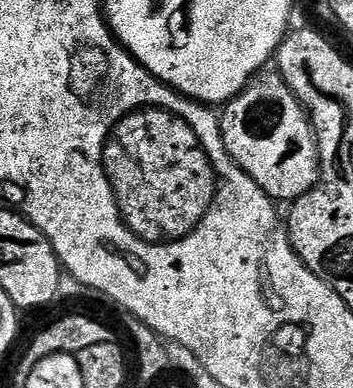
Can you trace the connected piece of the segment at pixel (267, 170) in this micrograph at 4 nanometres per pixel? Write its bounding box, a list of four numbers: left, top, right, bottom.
[219,74,321,201]

